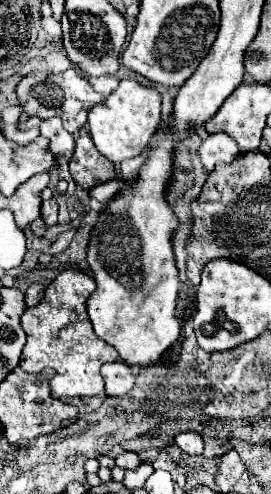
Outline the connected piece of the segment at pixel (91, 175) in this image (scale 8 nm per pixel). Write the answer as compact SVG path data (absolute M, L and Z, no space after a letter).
M86 127L80 129L76 139L76 149L70 159L70 175L78 187L92 189L100 183L116 179L114 165L96 151L90 131Z

